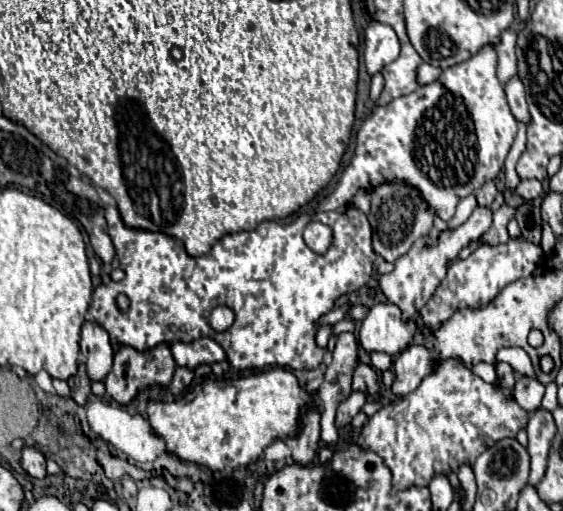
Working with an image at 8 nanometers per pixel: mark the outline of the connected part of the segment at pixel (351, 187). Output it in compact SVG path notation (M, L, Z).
M484 45L468 61L444 69L438 81L378 107L358 129L352 161L342 171L336 189L314 211L342 207L358 189L370 191L384 181L406 181L420 189L438 217L448 221L460 199L474 193L484 179L500 173L516 131L518 121L496 77L496 51Z

